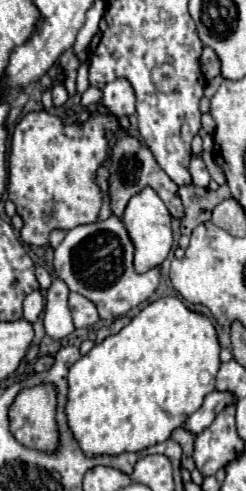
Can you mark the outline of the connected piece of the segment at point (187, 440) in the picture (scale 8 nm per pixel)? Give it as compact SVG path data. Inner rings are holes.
M184 426L176 428L172 432L172 438L182 446L182 466L186 470L194 470L194 460L192 460L192 452L194 452L194 434L188 432Z

